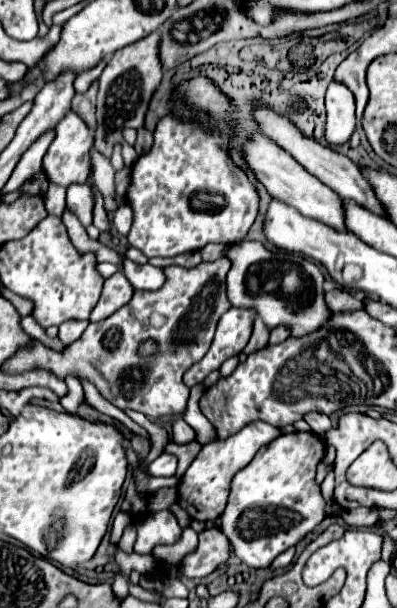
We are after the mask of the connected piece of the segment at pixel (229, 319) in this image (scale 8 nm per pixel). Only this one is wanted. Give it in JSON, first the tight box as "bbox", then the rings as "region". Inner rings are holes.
{"bbox":[184,308,256,388],"region":[[[230,308],[220,318],[210,350],[206,352],[206,356],[200,362],[190,366],[190,370],[186,370],[186,374],[184,374],[184,384],[188,388],[200,384],[210,372],[218,370],[224,360],[238,356],[244,350],[244,346],[250,340],[250,334],[252,334],[254,316],[256,316],[254,310]]]}

